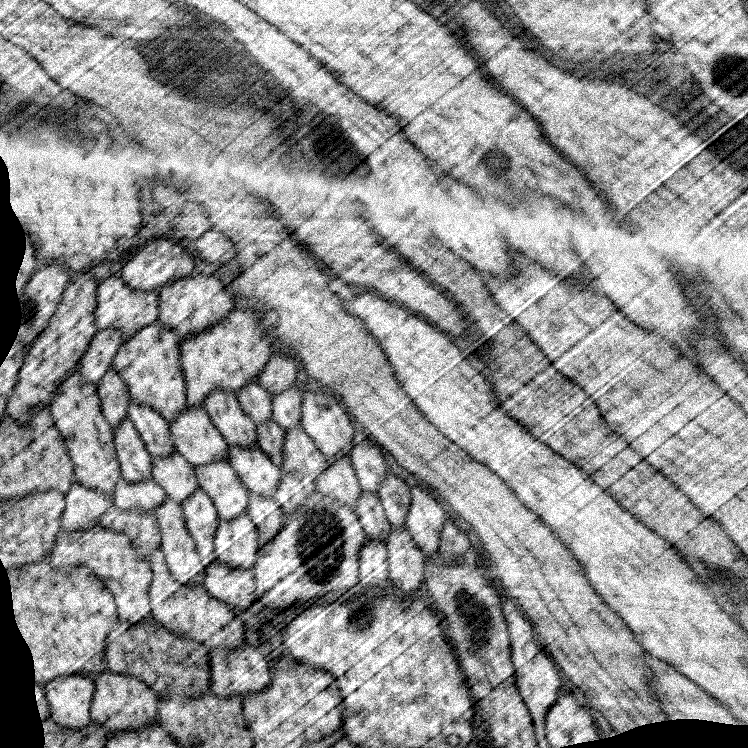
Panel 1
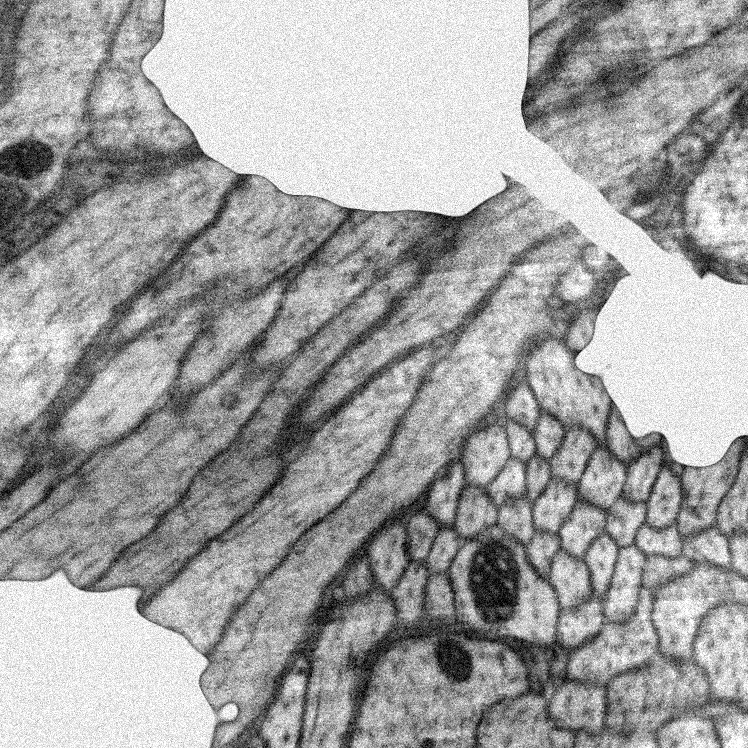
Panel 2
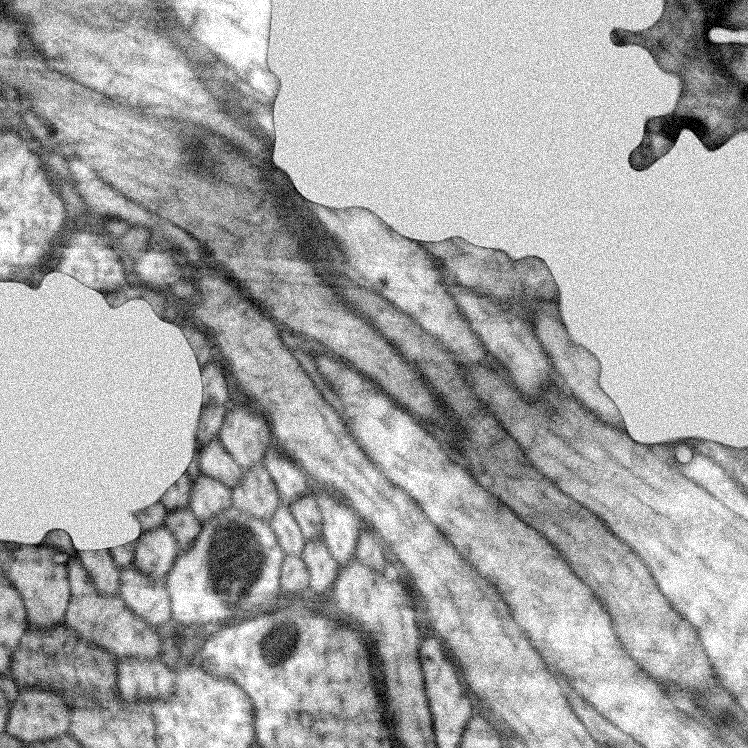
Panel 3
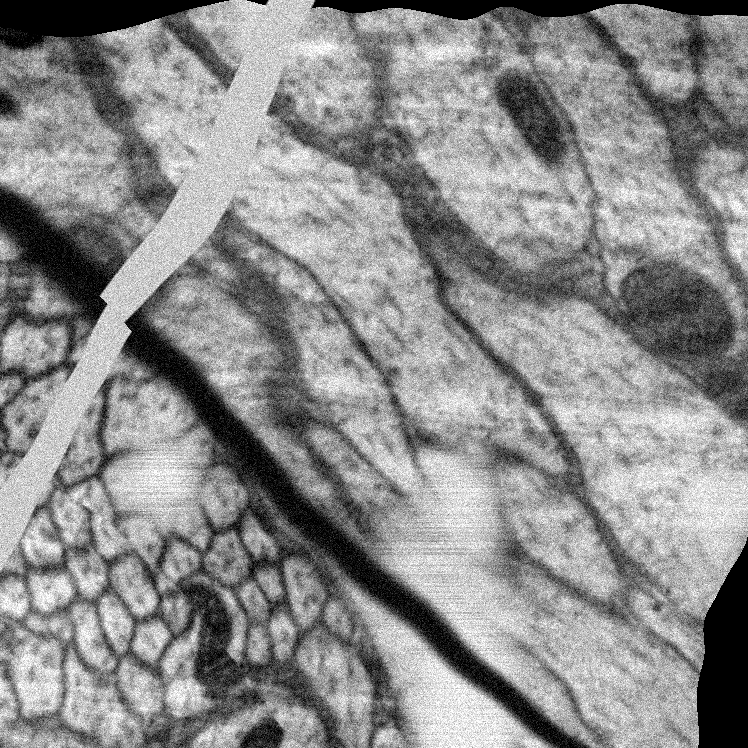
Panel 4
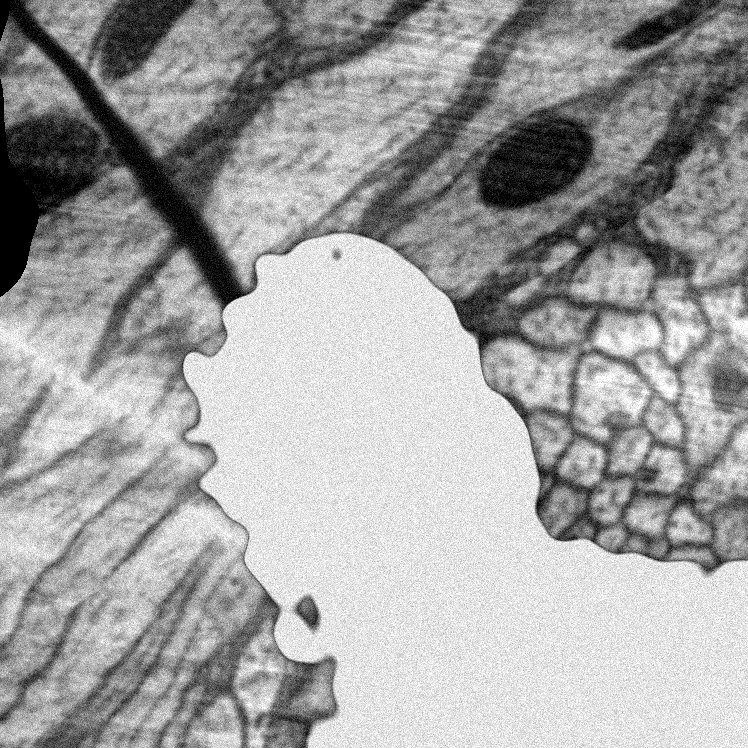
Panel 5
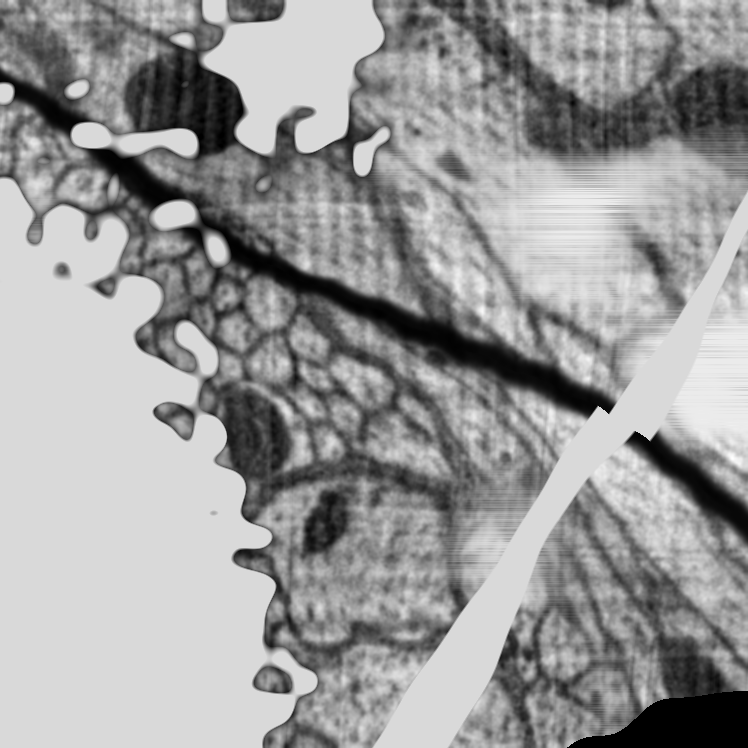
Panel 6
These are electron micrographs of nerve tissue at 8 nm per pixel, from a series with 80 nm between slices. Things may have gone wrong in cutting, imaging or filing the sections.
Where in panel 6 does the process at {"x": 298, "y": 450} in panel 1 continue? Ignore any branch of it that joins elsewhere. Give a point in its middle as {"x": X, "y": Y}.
{"x": 236, "y": 330}

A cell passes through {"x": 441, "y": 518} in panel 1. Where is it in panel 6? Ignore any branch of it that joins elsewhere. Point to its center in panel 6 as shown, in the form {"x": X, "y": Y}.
{"x": 363, "y": 380}

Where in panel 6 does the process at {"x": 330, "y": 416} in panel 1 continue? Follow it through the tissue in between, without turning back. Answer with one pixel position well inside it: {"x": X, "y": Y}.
{"x": 270, "y": 304}

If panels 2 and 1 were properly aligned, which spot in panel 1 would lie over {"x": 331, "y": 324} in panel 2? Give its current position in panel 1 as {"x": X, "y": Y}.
{"x": 464, "y": 264}

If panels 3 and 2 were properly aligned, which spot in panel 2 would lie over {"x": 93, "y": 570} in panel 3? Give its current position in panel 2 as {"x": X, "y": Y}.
{"x": 625, "y": 588}

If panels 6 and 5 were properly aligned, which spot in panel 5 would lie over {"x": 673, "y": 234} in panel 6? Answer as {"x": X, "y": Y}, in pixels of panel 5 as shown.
{"x": 104, "y": 269}

